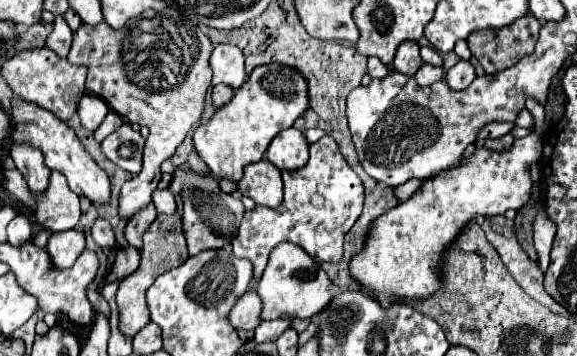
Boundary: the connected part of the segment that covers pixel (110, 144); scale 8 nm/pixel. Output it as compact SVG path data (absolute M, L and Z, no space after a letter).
M123 124L119 130L109 134L101 142L101 150L119 168L123 168L131 174L139 174L143 144L145 144L143 136L137 130L133 130L129 124Z

